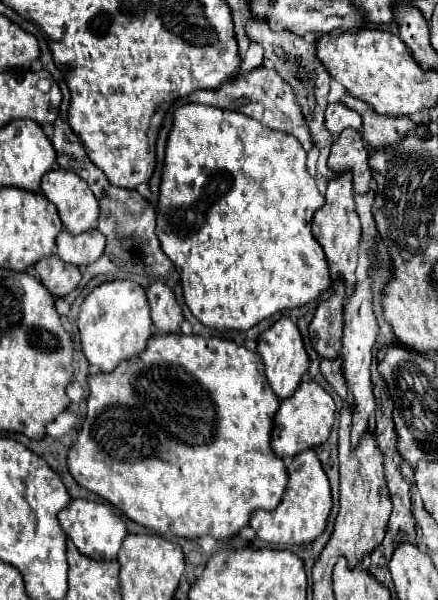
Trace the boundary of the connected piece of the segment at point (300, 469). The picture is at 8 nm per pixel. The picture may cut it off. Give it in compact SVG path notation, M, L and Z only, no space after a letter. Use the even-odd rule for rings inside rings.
M313 449L305 453L297 453L297 457L291 457L287 461L287 473L289 473L289 483L277 509L273 511L259 509L251 513L249 527L257 533L259 539L267 543L283 543L283 545L311 543L323 533L331 511L331 489L329 489L327 475L321 469L321 463Z

